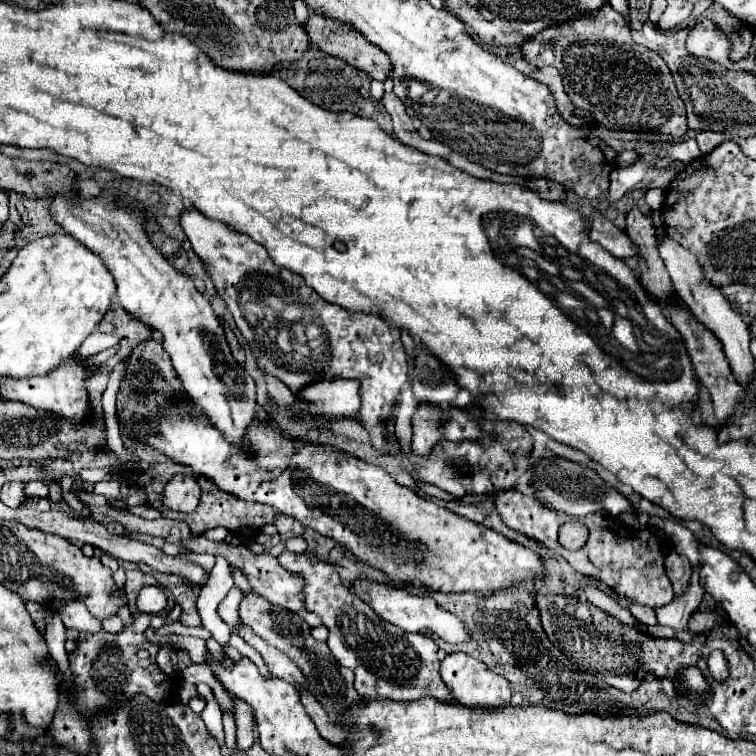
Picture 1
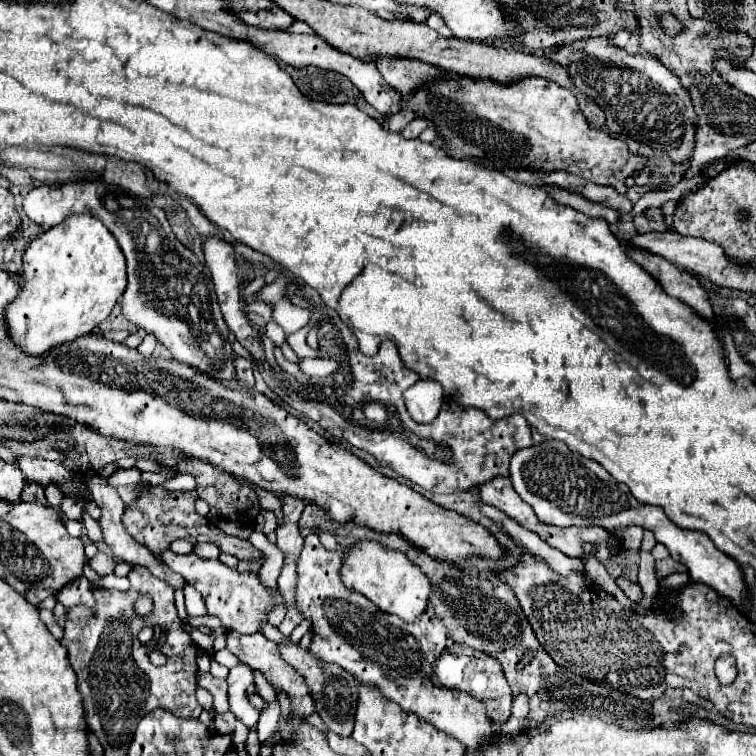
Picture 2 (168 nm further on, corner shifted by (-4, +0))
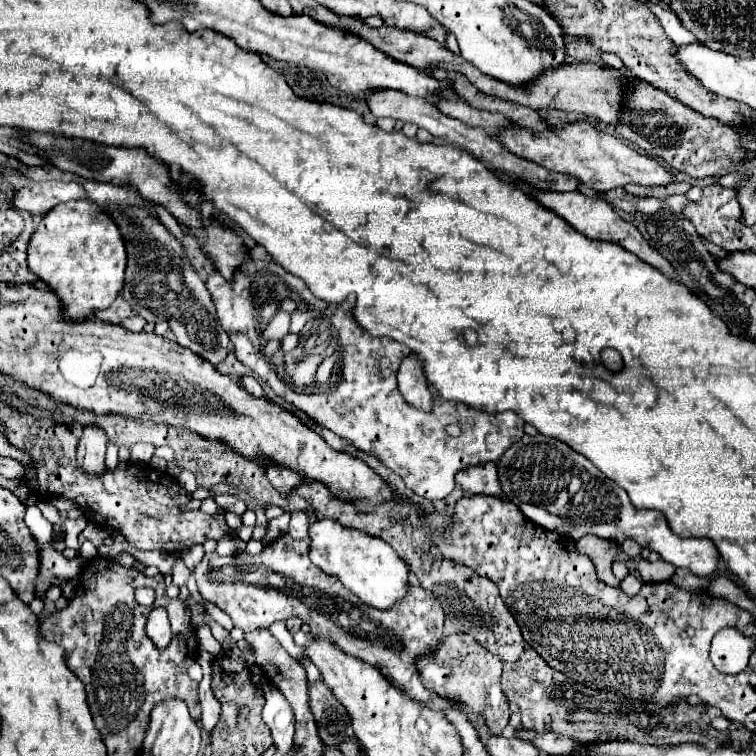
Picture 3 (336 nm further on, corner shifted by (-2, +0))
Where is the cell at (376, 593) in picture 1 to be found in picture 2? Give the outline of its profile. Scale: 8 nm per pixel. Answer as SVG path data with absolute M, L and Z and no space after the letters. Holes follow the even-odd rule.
M358 541L352 543L340 569L342 583L368 597L378 609L398 615L404 621L414 621L426 609L426 599L430 595L430 581L420 571L418 565L408 561L402 551L388 549L376 541Z

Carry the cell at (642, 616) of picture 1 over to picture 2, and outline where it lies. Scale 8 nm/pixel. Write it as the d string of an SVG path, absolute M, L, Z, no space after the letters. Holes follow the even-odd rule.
M618 577L616 583L626 593L626 597L630 597L632 601L638 601L642 597L642 591L640 591L640 585L638 583L634 583L634 581L626 579L626 577Z

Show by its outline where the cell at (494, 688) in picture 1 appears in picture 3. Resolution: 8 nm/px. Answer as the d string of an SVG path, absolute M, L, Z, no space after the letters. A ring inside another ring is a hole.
M450 635L444 637L438 649L432 655L424 655L420 659L420 675L426 689L432 689L440 697L446 699L458 699L464 701L472 711L484 713L488 727L492 733L500 735L510 719L508 699L504 691L500 689L500 677L502 677L502 661L488 653L484 647L476 643L470 635Z

